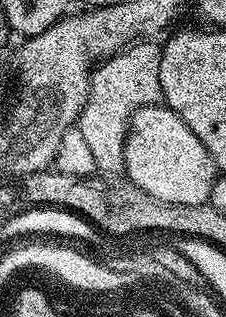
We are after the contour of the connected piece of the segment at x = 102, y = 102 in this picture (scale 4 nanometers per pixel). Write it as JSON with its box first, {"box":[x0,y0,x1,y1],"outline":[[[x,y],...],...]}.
{"box":[78,41,161,175],"outline":[[[156,41],[134,43],[104,60],[92,72],[90,93],[78,126],[93,152],[97,170],[103,174],[114,175],[124,168],[125,137],[132,114],[161,102],[158,77],[161,50],[161,44]]]}

